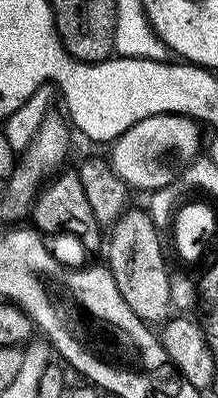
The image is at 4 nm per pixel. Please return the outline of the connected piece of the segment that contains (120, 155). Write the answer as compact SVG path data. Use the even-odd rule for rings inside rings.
M183 113L150 115L138 123L134 123L134 127L130 127L121 137L117 137L115 141L111 142L111 169L125 182L129 190L148 189L147 191L155 191L157 189L167 189L173 184L171 182L172 169L164 161L169 161L172 165L178 164L179 161L184 161L183 163L191 162L199 154L196 152L199 149L201 152L202 149L202 141L200 145L200 129L201 126L197 122L193 121L191 117L184 116Z

